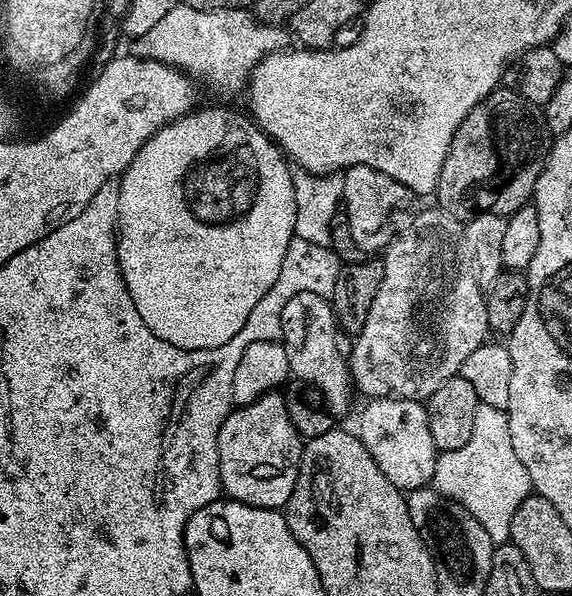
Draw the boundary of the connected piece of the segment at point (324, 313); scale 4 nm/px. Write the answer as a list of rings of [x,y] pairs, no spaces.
[[[299,292],[282,306],[280,315],[280,340],[286,350],[288,371],[297,376],[304,384],[313,384],[324,395],[323,407],[333,417],[340,418],[348,412],[354,397],[352,374],[348,367],[346,352],[340,349],[340,340],[336,337],[338,325],[336,313],[325,297],[313,292]]]

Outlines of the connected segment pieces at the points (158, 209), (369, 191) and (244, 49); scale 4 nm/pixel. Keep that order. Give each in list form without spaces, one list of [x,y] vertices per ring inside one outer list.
[[[200,106],[189,112],[187,116],[181,116],[178,120],[171,120],[169,124],[163,124],[142,146],[142,150],[138,150],[134,162],[130,162],[130,166],[118,180],[120,193],[118,194],[118,222],[116,223],[116,257],[118,258],[120,273],[126,282],[126,290],[130,290],[130,298],[134,298],[134,310],[138,310],[138,314],[142,314],[142,322],[146,322],[146,326],[150,326],[150,330],[158,338],[162,338],[162,342],[170,342],[170,346],[178,346],[182,350],[217,348],[226,342],[230,342],[230,338],[234,338],[234,334],[238,334],[238,330],[242,330],[242,326],[246,326],[246,318],[250,318],[254,306],[258,306],[258,302],[262,302],[262,298],[270,290],[270,286],[274,286],[274,282],[278,282],[278,270],[282,270],[282,258],[286,258],[286,250],[296,235],[293,169],[288,169],[290,167],[289,161],[284,153],[276,147],[276,143],[255,122],[249,119],[243,111],[241,112],[231,112],[228,108],[203,108],[203,106]]]
[[[356,164],[352,168],[345,168],[342,175],[342,212],[347,217],[354,242],[364,254],[379,253],[412,221],[417,197],[406,186],[402,186],[402,182],[394,182],[394,178],[370,166]]]
[[[187,2],[177,3],[150,30],[139,37],[139,51],[150,60],[179,68],[189,77],[201,76],[216,88],[236,92],[247,85],[252,71],[272,52],[289,47],[290,36],[275,24],[262,24],[248,8],[198,10]]]

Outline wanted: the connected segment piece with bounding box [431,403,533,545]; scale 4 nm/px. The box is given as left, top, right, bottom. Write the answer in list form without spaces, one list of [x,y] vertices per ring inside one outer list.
[[[479,404],[474,414],[474,434],[470,434],[470,442],[466,442],[466,446],[458,446],[458,450],[439,453],[432,475],[431,487],[470,510],[470,514],[482,522],[482,530],[490,534],[493,545],[508,540],[514,510],[518,510],[533,491],[526,466],[518,462],[512,432],[514,428],[505,409]]]

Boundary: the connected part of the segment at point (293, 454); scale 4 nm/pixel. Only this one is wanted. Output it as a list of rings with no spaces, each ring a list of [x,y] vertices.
[[[279,391],[260,396],[252,404],[233,407],[218,430],[220,486],[229,500],[259,508],[283,509],[300,473],[302,438],[290,422],[288,401]]]

